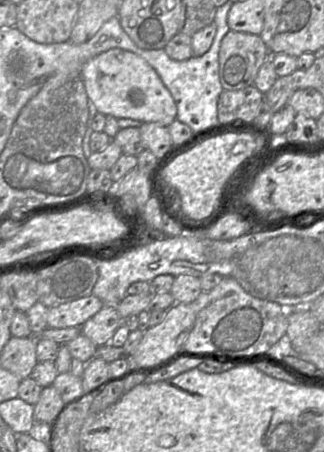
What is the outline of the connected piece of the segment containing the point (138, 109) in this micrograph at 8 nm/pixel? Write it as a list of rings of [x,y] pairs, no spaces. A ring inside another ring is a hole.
[[[113,48],[93,57],[82,66],[81,77],[88,99],[97,113],[166,127],[177,117],[175,101],[157,72],[130,51]]]

